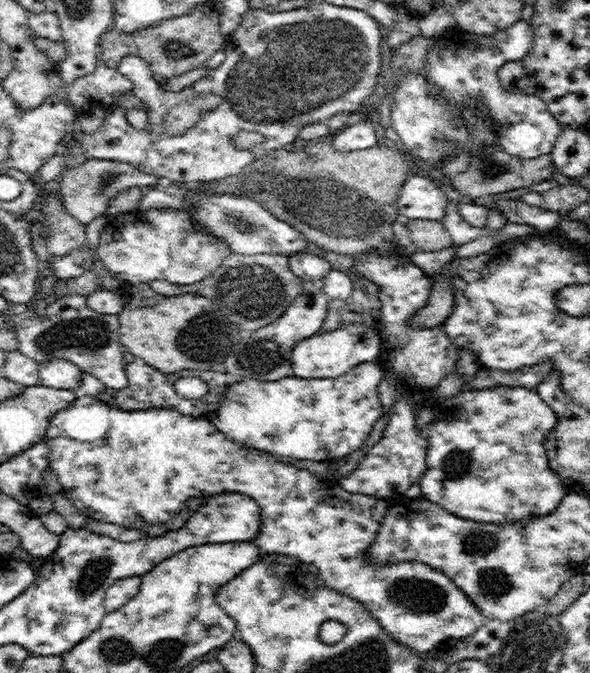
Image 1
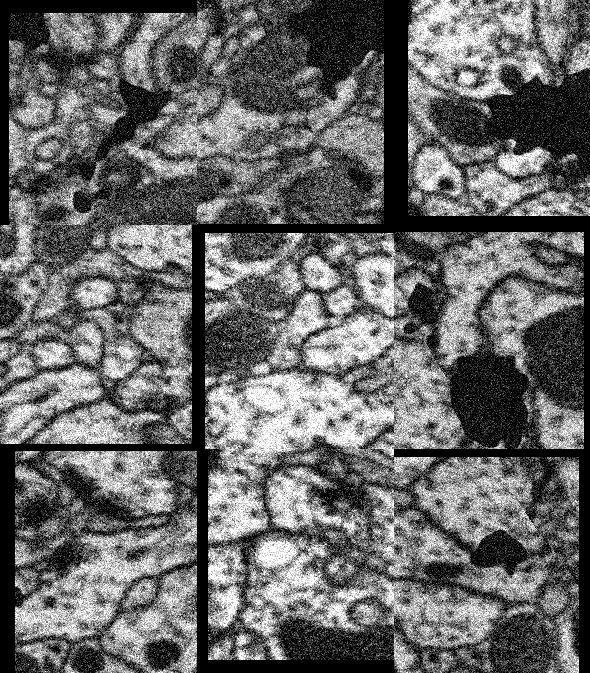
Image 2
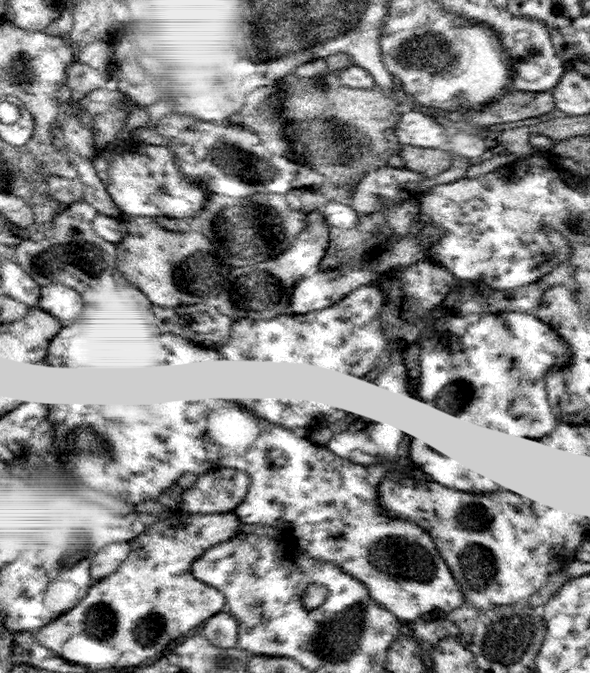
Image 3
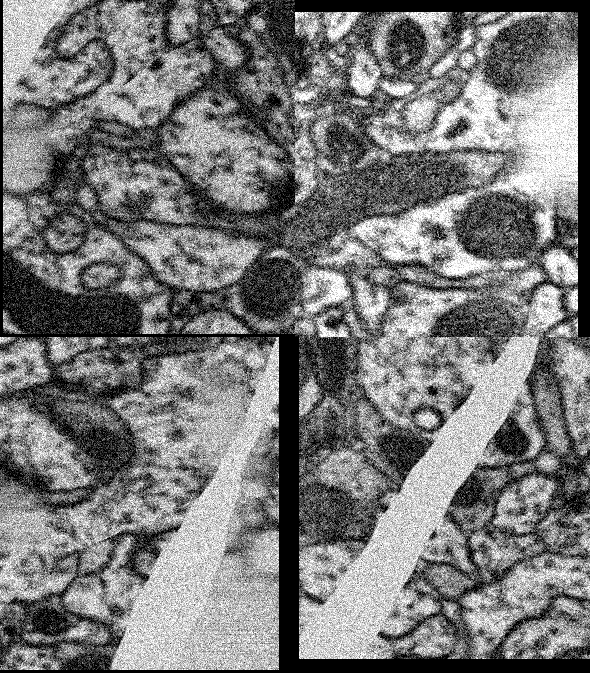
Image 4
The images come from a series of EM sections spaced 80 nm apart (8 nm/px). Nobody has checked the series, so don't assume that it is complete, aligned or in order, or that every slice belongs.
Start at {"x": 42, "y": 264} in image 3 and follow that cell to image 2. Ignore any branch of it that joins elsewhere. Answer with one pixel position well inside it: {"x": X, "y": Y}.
{"x": 122, "y": 355}

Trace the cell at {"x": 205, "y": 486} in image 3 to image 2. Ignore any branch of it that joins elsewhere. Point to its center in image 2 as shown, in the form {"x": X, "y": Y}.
{"x": 255, "y": 431}

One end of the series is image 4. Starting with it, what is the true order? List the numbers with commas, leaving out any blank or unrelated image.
4, 2, 1, 3

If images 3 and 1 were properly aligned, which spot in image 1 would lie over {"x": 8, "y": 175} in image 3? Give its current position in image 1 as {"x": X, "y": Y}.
{"x": 7, "y": 255}

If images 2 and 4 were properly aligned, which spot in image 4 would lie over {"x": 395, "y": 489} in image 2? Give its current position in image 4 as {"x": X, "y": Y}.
{"x": 140, "y": 130}

